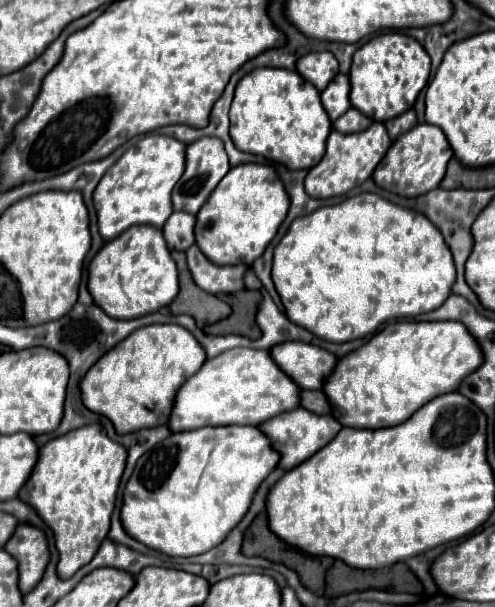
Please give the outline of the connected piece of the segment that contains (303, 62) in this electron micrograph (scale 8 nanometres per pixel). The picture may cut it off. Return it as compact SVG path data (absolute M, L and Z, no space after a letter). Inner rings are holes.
M329 51L309 53L297 61L297 73L313 83L319 91L323 91L329 81L339 73L339 63Z

